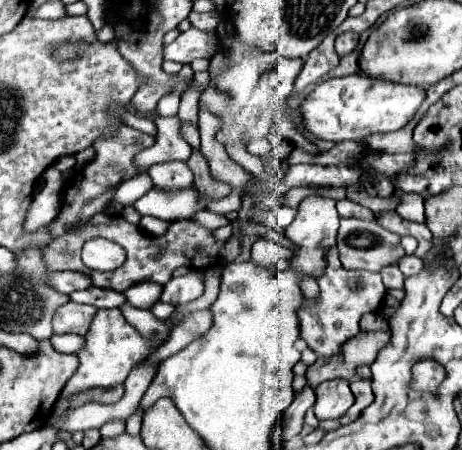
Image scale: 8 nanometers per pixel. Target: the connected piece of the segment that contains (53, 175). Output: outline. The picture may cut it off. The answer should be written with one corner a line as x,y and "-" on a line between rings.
48,168
44,174
44,188
34,196
28,218
26,218
26,228
30,232
38,230
44,224
50,224
56,218
56,212
60,212
60,204
62,204
62,188
64,188
64,180
62,174
56,168

